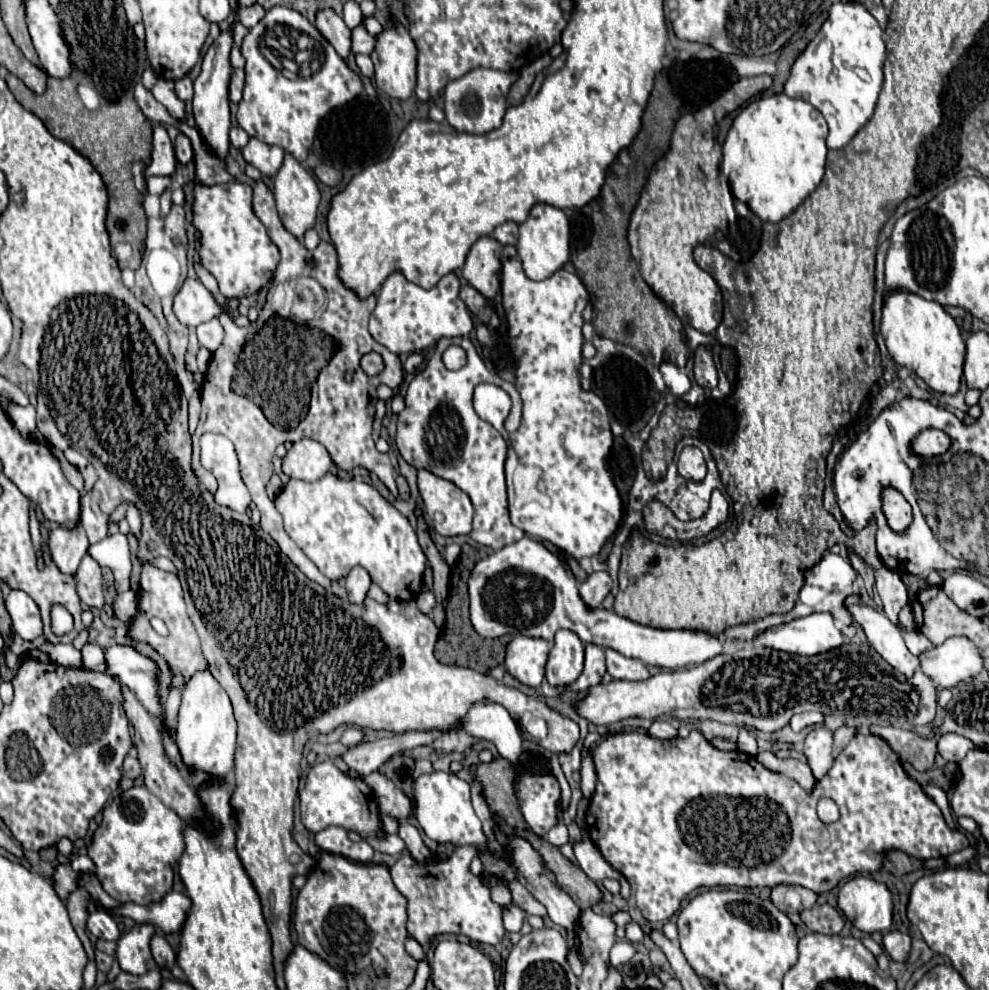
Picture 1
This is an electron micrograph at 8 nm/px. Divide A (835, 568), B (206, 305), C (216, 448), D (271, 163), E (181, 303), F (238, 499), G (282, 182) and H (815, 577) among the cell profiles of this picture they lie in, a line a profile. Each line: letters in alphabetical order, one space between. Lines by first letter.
A H
B E
C F
D
G

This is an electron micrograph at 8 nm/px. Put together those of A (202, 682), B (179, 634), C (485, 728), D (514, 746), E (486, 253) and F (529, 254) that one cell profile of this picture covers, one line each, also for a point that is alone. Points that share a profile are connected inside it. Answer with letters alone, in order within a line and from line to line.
A
B
C D
E
F

